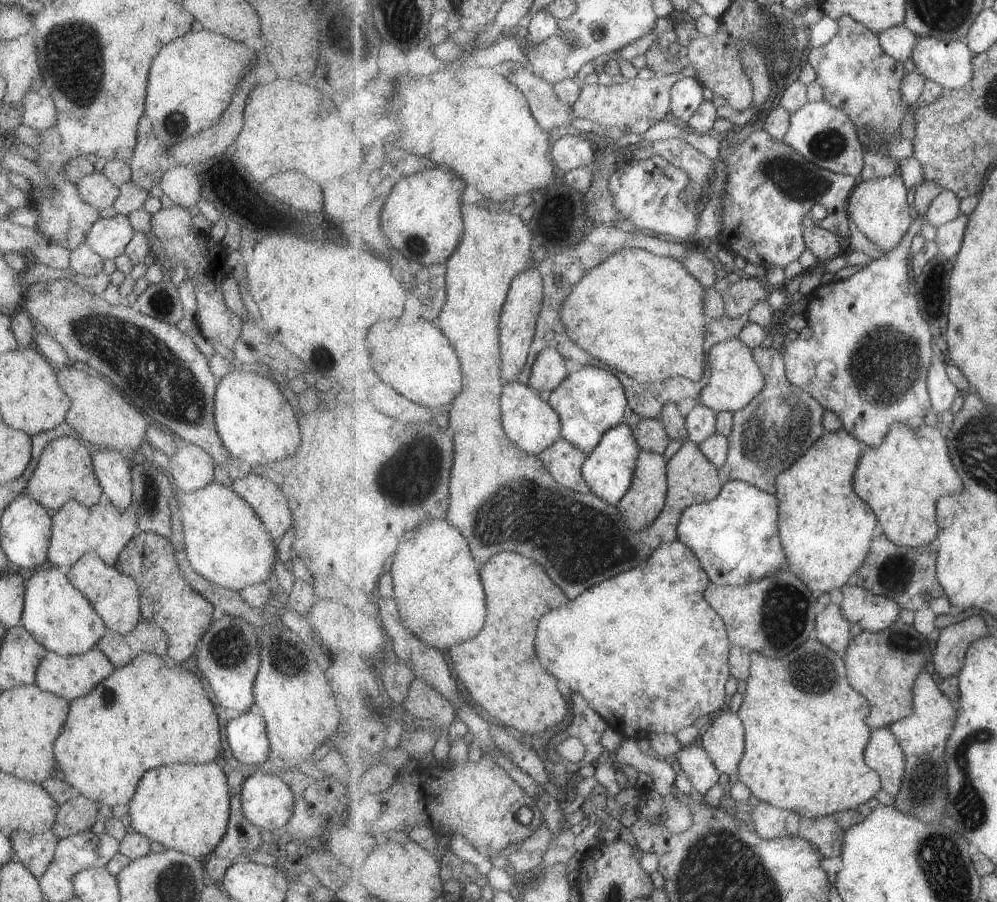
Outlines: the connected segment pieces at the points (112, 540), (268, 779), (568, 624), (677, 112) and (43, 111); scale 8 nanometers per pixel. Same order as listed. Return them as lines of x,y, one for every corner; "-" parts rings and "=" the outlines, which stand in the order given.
105,496
93,506
86,507
74,500
68,500
51,512
51,536
49,537
47,563
56,568
67,570
84,552
94,552
109,566
114,566
121,549
133,535
140,533
137,526
137,511
133,505
128,511
117,508
=
260,770
242,782
240,805
243,816
262,833
273,833
286,825
293,812
293,795
287,783
=
679,540
663,543
661,547
655,550
649,560
631,570
619,573
613,578
596,584
595,588
589,588
579,598
575,598
571,604
567,604
563,608
553,610
547,616
543,616
543,620
539,622
539,636
537,636
537,652
539,652
541,660
543,660
543,666
551,674
555,674
559,680
569,682
569,686
575,692
583,694
589,700
589,704
593,706
593,710
603,714
603,718
610,726
626,738
645,739
649,738
650,735
659,733
675,735
686,726
691,726
697,718
711,714
711,712
717,712
727,702
725,684
727,684
729,676
732,675
730,650
733,646
730,643
730,636
723,617
719,616
719,613
705,600
705,590
710,587
711,583
710,576
707,574
706,569
702,567
702,561
699,560
699,557
691,548
=
694,76
678,80
671,91
670,116
680,124
687,125
688,120
705,101
703,87
703,83
=
26,92
20,112
22,124
37,131
48,129
56,123
56,106
49,97
36,92

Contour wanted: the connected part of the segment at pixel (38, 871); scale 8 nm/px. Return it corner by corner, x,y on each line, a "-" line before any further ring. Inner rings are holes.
49,829
38,835
25,831
13,831
8,836
11,841
13,860
19,861
27,870
38,879
51,862
55,852
58,836

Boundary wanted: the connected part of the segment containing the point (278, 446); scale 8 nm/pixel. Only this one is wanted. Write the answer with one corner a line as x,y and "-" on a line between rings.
241,366
217,380
213,411
216,431
225,450
246,468
286,459
299,446
302,434
298,427
298,420
277,386
276,382
267,377
261,377
253,368

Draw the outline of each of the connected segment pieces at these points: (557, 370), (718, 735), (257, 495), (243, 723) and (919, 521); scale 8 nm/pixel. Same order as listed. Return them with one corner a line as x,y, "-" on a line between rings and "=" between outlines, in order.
547,347
538,355
528,384
537,391
552,393
569,374
563,356
555,348
=
728,710
718,716
701,739
703,748
710,754
721,774
738,774
746,749
746,730
737,712
=
246,471
245,476
234,479
230,487
251,506
275,543
289,534
292,514
285,495
276,484
=
245,711
232,715
225,728
232,755
241,765
260,766
268,759
270,748
266,724
261,714
=
895,423
893,424
893,428
888,432
885,442
879,448
868,448
867,452
862,456
855,473
854,489
858,492
859,496
862,496
863,500
866,500
874,508
878,516
880,531
885,533
889,537
889,540
901,546
920,547
928,545
931,541
938,538
940,529
938,523
938,500
945,495
959,495
963,490
963,479
958,469
956,469
953,464
950,448
947,446
947,438
945,438
943,432
939,430
939,426
931,427
924,424
921,428
912,429
904,424

